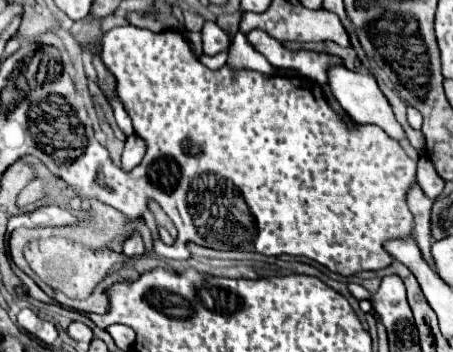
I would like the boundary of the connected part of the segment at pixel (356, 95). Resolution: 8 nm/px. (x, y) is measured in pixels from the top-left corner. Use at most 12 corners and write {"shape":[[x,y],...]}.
{"shape":[[329,68],[329,88],[359,124],[401,140],[403,128],[371,74]]}

